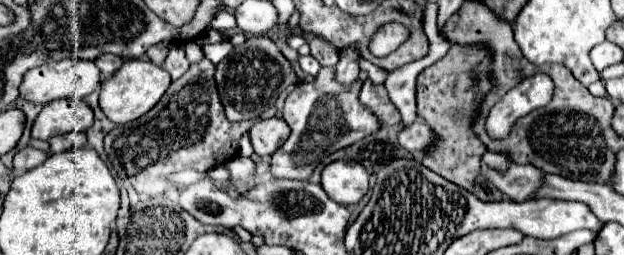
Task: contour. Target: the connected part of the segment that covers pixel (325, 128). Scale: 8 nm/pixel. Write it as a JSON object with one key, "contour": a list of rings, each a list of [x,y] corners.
{"contour":[[[322,68],[316,76],[316,82],[312,84],[296,84],[296,90],[292,90],[286,98],[282,118],[290,126],[290,138],[272,154],[270,160],[270,174],[272,178],[284,178],[284,180],[308,180],[314,172],[316,164],[340,150],[346,148],[372,132],[380,128],[380,122],[372,118],[370,110],[366,110],[358,102],[358,90],[362,82],[354,82],[350,90],[344,86],[338,86],[332,80],[334,68]]]}

